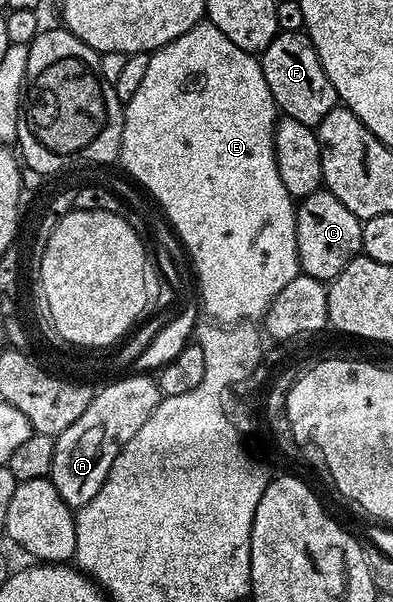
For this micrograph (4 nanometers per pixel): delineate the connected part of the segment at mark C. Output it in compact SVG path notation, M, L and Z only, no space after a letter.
M324 189L304 196L296 204L296 209L295 233L297 234L297 252L301 262L301 271L322 281L333 280L361 251L362 220L357 219L355 213L351 213L351 209L343 205L343 201L339 201L332 193Z

